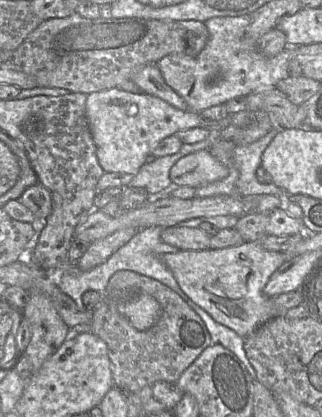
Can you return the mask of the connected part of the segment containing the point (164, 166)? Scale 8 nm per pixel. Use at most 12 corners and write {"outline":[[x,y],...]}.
{"outline":[[179,152],[151,158],[128,186],[160,196],[172,188]]}

